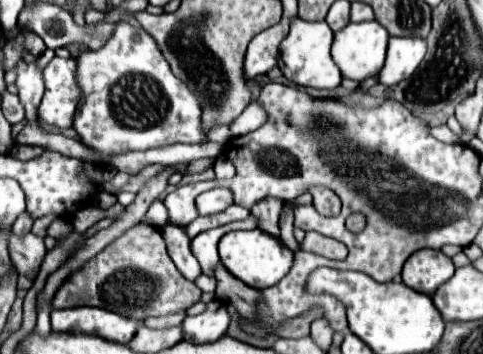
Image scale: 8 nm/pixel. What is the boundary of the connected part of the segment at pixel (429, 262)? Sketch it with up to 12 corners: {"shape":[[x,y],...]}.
{"shape":[[438,249],[408,257],[402,281],[432,295],[454,275]]}

